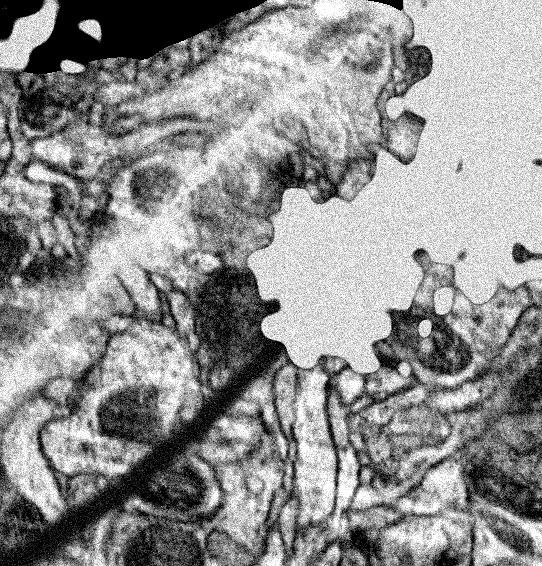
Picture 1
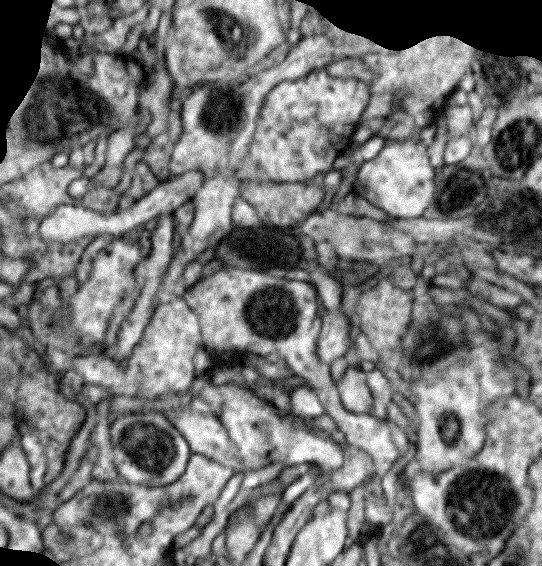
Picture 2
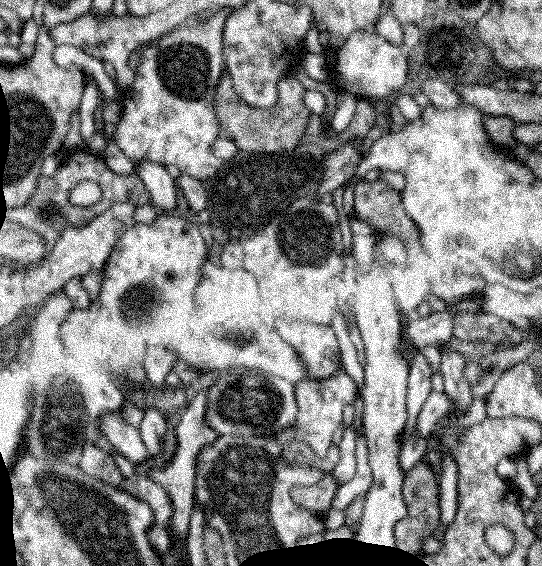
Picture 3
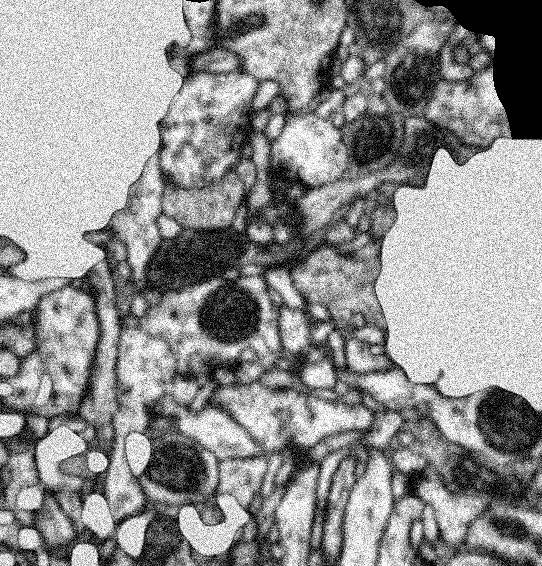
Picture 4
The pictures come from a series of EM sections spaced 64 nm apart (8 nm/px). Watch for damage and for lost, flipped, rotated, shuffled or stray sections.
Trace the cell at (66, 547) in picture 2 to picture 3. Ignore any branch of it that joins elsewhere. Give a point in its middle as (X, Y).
(213, 543)

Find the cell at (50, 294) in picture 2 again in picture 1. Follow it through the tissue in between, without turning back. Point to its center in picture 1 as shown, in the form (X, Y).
(58, 390)

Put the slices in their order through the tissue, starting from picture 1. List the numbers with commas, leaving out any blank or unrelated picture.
1, 3, 4, 2

